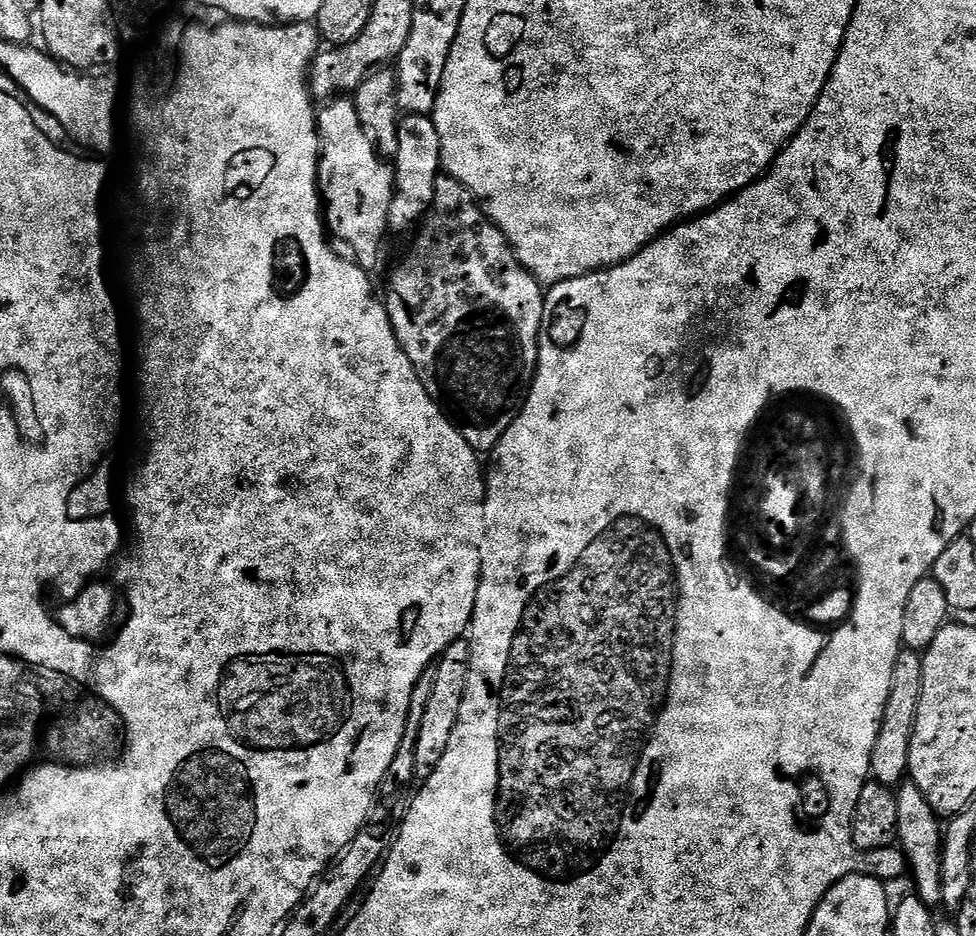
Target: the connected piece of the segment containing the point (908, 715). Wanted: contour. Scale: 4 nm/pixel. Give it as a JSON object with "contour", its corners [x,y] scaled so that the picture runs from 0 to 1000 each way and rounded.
{"contour":[[[924,694],[916,707],[912,746],[908,746],[908,759],[904,767],[904,776],[900,780],[900,793],[895,793],[895,806],[893,807],[891,829],[902,838],[921,840],[927,837],[930,829],[932,793],[936,784],[936,771],[941,767],[941,754],[945,746],[946,710],[946,700],[933,694]]]}

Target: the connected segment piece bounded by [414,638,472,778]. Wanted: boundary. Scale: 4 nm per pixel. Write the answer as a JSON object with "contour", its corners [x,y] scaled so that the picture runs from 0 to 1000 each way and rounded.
{"contour":[[[472,682],[461,686],[461,690],[457,690],[455,698],[446,706],[445,733],[436,753],[436,764],[432,767],[432,777],[428,780],[428,801],[424,801],[427,830],[436,831],[445,827],[449,814],[453,814],[454,808],[457,807],[457,797],[461,797],[465,776],[469,776],[469,763],[473,759],[473,750],[477,741],[483,702],[483,687]]]}

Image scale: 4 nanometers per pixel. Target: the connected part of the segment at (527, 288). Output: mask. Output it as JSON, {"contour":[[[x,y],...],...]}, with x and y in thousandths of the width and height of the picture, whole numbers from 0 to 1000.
{"contour":[[[452,187],[451,193],[447,196],[443,218],[439,221],[438,226],[434,228],[434,234],[429,236],[425,248],[426,253],[422,256],[422,266],[411,276],[410,283],[407,284],[406,292],[402,295],[402,309],[398,312],[398,321],[395,316],[398,343],[402,345],[402,351],[416,378],[416,382],[420,382],[420,387],[426,391],[426,396],[430,399],[436,417],[441,420],[446,420],[448,410],[455,418],[456,425],[463,431],[463,436],[461,435],[462,448],[477,468],[477,472],[482,472],[482,476],[489,485],[503,484],[509,472],[514,468],[514,464],[518,464],[518,459],[523,459],[527,447],[533,444],[534,438],[537,437],[541,419],[545,415],[545,407],[549,404],[553,354],[557,343],[558,309],[553,300],[538,286],[532,275],[529,274],[529,268],[526,267],[525,261],[518,254],[515,246],[501,235],[499,225],[494,221],[492,215],[489,214],[488,208],[464,188]]]}

